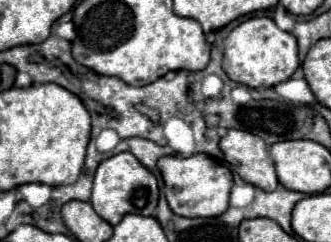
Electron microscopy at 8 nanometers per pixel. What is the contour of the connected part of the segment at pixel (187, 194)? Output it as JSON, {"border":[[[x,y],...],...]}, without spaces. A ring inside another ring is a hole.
{"border":[[[193,154],[189,158],[177,158],[177,156],[163,156],[157,162],[163,184],[165,184],[165,198],[169,202],[169,208],[187,218],[211,218],[211,216],[221,216],[229,208],[229,190],[233,186],[233,174],[231,170],[207,156],[207,154]]]}

